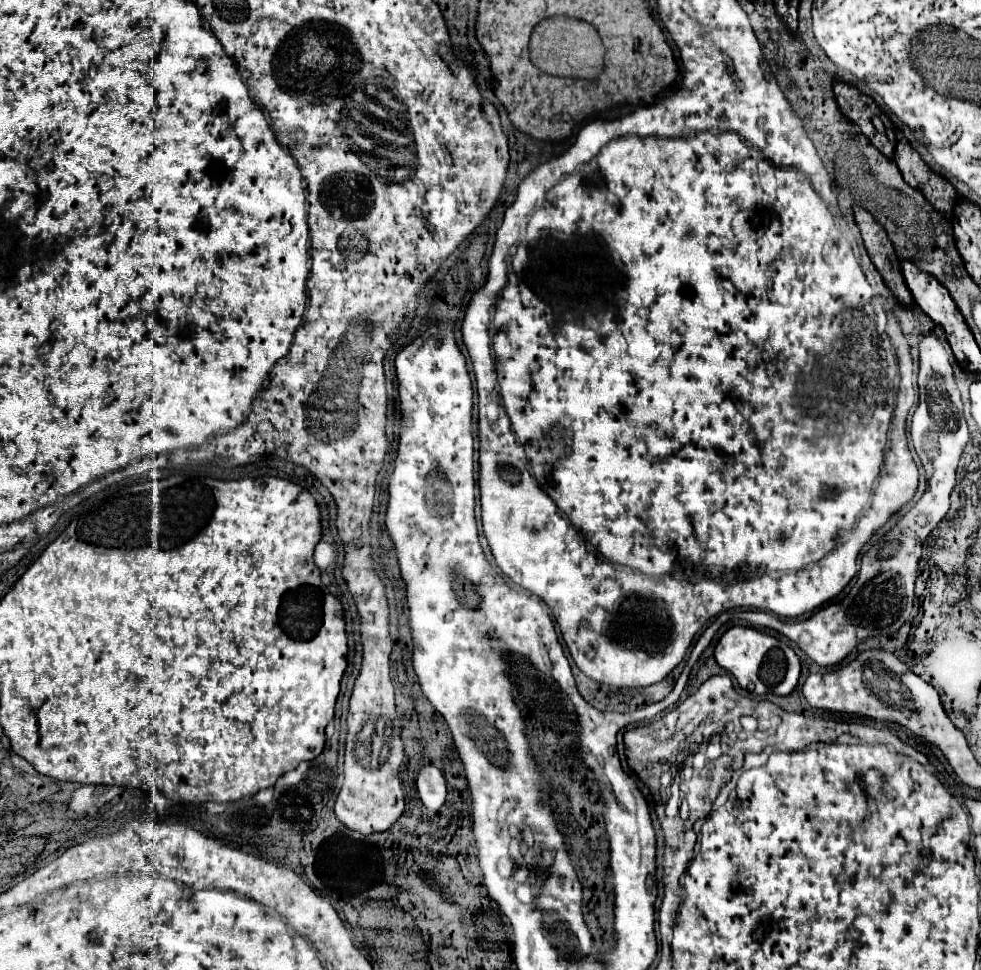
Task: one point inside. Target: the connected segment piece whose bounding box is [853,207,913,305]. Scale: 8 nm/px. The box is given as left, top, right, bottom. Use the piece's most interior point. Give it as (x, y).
(880, 250)

